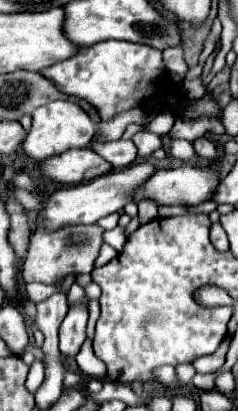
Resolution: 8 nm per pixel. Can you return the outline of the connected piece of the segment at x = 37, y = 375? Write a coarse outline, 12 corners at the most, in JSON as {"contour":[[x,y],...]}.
{"contour":[[33,361],[29,367],[27,389],[35,389],[43,381],[43,363]]}

